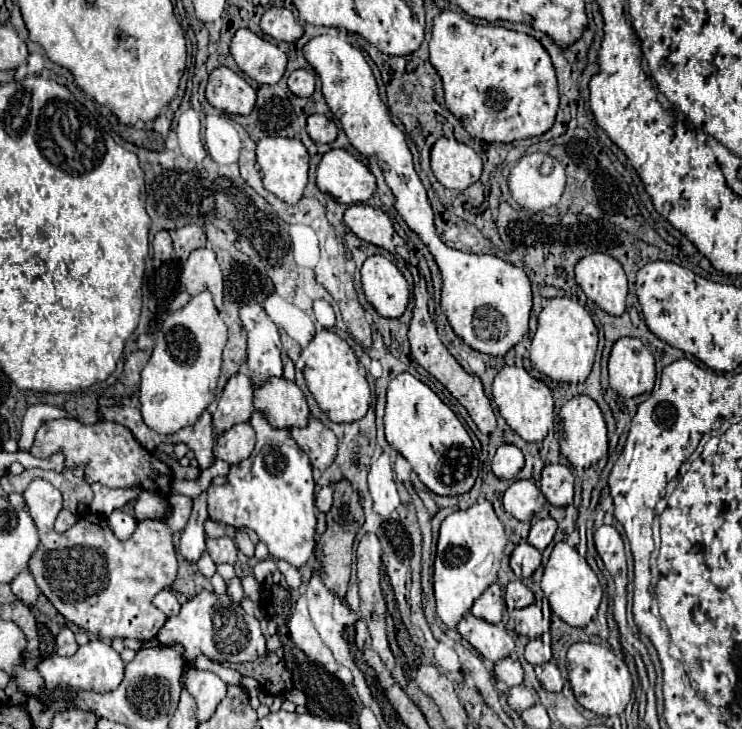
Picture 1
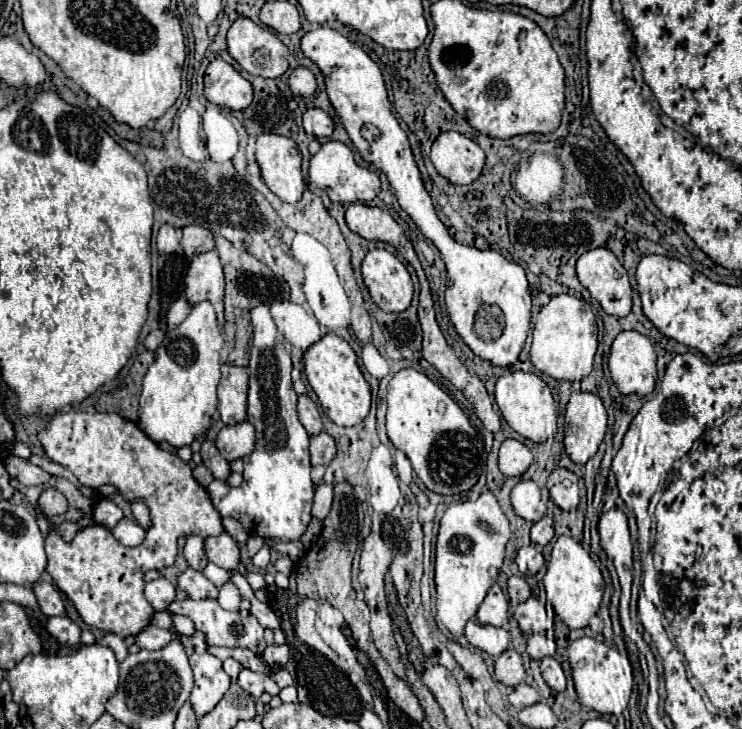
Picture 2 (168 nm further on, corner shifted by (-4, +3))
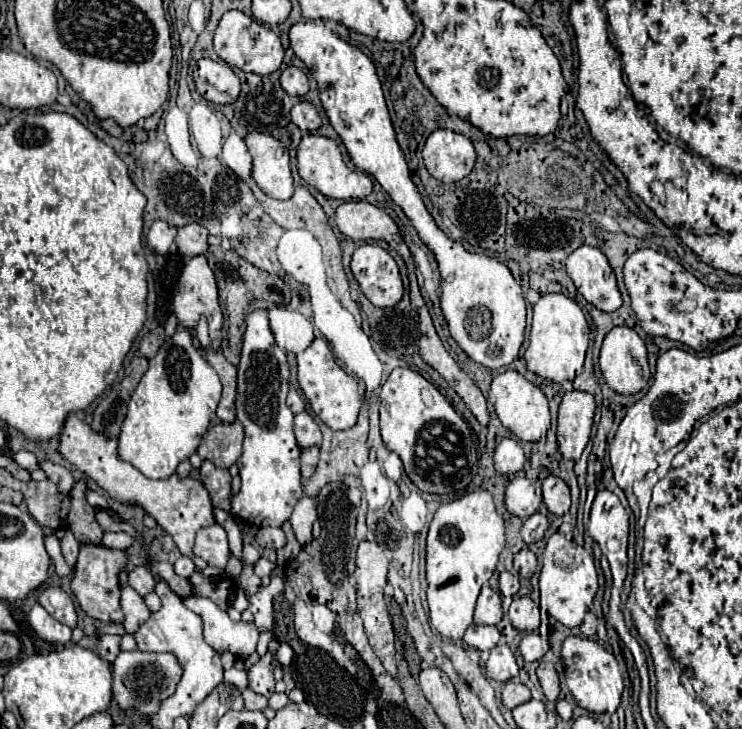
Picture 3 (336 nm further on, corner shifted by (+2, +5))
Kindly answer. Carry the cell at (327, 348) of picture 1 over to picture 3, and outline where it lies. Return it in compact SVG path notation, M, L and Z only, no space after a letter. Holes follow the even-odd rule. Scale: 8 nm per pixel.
M324 337L312 341L312 345L298 355L298 385L302 387L306 399L310 401L314 413L334 431L350 429L356 423L362 397L358 391L358 381L348 375L334 359L330 345Z

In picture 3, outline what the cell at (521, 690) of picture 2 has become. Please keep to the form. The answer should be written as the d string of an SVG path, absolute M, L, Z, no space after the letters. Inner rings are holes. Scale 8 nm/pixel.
M508 681L502 689L502 703L508 707L508 709L514 709L522 703L530 701L530 689L518 681Z

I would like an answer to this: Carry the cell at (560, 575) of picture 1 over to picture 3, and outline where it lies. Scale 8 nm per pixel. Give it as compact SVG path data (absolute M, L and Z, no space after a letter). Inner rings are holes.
M554 533L546 541L546 549L542 555L542 569L540 573L540 615L554 617L566 627L578 627L598 591L598 573L594 567L594 559L584 547L568 541L564 535Z

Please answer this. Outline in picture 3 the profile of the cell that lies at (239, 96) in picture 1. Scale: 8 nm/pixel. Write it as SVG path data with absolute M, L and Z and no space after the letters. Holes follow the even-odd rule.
M200 59L194 69L194 83L198 93L216 105L234 103L240 95L240 79L224 61Z

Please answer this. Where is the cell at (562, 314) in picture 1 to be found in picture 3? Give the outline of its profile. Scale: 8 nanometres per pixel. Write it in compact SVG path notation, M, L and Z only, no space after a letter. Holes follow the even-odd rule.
M562 293L542 295L540 301L534 305L530 341L528 341L528 349L524 351L528 371L556 383L562 383L566 379L572 381L576 375L582 373L584 355L588 349L586 329L588 329L588 321L582 309L572 299L568 299Z

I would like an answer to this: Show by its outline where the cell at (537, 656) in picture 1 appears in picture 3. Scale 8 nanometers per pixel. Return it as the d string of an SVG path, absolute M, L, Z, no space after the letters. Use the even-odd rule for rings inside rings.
M526 633L520 641L520 655L524 657L524 661L540 661L544 657L544 647L542 647L542 639L538 633Z

